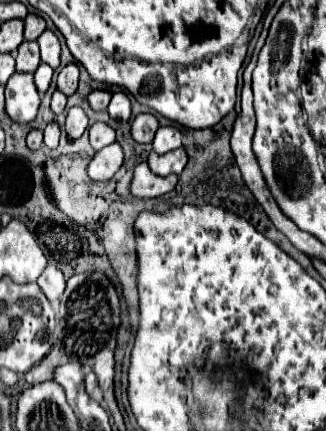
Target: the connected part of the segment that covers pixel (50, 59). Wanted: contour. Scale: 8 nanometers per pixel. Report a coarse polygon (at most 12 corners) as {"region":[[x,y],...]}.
{"region":[[52,30],[36,40],[40,58],[54,70],[60,66],[60,42]]}

